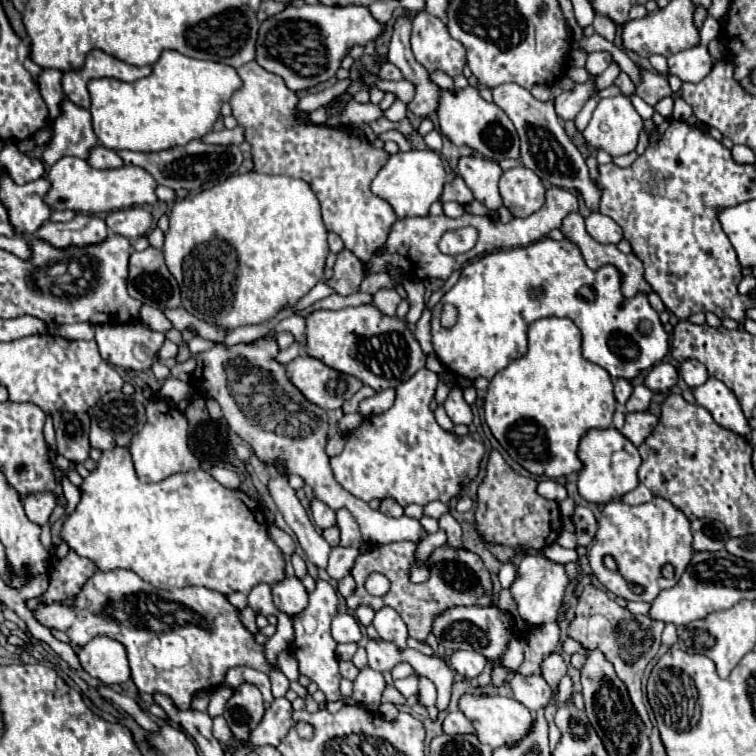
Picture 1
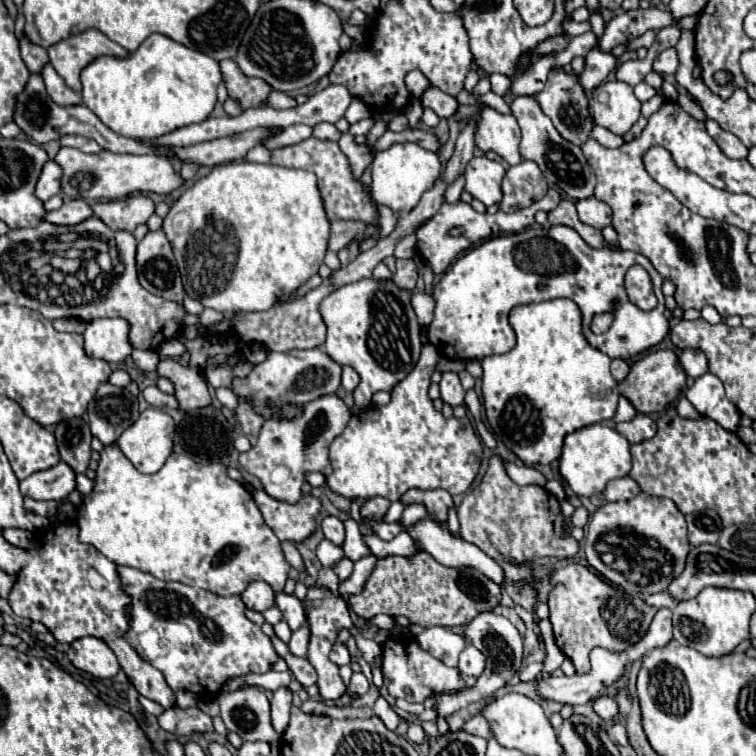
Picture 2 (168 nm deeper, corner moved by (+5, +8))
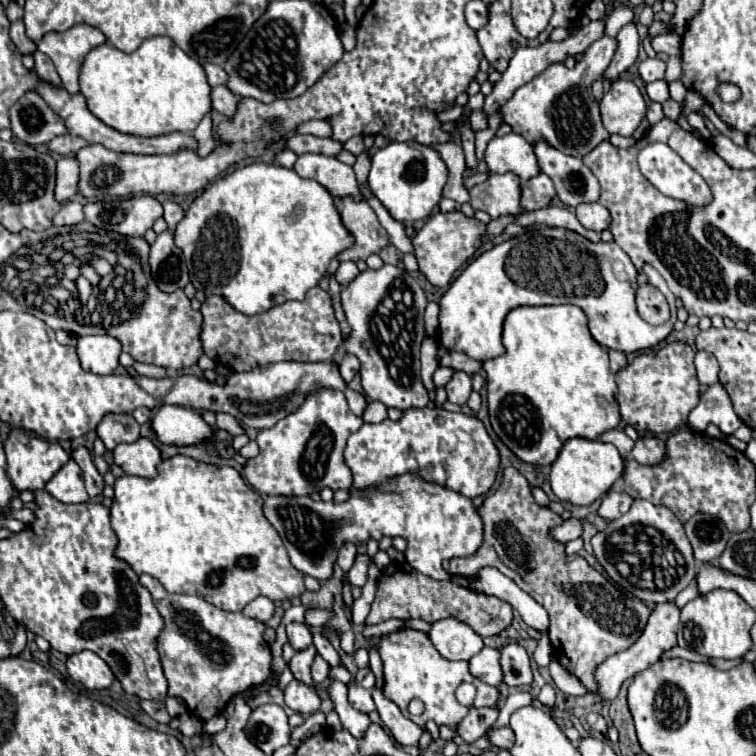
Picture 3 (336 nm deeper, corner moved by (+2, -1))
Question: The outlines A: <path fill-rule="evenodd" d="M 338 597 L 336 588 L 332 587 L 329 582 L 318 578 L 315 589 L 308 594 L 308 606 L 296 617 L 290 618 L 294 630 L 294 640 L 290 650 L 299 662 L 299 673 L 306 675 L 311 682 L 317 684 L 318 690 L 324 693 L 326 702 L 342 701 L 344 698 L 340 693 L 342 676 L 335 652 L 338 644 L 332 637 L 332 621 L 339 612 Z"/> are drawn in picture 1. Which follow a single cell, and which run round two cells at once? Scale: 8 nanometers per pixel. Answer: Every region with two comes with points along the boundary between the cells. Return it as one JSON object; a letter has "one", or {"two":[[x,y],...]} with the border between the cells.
{"A":"one"}

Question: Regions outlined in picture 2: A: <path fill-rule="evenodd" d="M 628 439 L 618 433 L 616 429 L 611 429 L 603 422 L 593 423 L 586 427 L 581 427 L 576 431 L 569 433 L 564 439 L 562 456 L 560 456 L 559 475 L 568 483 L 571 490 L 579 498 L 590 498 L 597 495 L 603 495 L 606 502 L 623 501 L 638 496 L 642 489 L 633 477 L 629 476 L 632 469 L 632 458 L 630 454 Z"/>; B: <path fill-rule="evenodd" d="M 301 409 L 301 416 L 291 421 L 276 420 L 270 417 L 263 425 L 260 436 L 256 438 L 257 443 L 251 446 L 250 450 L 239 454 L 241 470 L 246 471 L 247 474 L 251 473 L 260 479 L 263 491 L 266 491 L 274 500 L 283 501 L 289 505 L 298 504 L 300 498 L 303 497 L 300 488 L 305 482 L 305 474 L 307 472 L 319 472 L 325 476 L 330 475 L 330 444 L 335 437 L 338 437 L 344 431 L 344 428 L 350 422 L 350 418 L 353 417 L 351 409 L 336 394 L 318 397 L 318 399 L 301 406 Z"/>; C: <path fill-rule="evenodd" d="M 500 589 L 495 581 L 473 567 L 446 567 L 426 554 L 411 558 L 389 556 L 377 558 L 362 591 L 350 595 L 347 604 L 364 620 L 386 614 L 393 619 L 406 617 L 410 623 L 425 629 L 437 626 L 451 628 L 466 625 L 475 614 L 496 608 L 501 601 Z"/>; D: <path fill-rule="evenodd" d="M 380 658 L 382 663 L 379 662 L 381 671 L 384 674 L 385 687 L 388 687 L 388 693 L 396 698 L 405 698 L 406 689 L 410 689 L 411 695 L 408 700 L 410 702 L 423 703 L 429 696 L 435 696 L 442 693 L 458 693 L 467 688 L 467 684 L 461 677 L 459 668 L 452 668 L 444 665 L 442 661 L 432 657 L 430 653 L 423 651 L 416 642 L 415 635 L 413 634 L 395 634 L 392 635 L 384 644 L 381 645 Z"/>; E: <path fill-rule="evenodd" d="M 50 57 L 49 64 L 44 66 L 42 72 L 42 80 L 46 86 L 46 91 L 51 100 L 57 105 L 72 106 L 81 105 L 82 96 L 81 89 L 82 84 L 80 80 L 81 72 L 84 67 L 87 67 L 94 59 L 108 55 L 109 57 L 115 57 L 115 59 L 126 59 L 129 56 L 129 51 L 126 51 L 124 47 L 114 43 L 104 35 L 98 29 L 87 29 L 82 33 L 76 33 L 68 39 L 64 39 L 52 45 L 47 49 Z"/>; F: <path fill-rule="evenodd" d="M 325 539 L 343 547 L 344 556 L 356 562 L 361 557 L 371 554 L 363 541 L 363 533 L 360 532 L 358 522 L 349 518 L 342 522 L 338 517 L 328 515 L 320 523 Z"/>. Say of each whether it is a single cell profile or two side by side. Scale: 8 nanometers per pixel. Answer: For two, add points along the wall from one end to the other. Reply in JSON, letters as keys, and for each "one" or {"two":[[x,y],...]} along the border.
{"A":{"two":[[628,476],[613,478],[605,486],[602,494]]},"B":"one","C":"one","D":"one","E":{"two":[[48,64],[54,68],[69,88],[80,93]]},"F":{"two":[[343,522],[344,536],[342,538],[342,545]]}}

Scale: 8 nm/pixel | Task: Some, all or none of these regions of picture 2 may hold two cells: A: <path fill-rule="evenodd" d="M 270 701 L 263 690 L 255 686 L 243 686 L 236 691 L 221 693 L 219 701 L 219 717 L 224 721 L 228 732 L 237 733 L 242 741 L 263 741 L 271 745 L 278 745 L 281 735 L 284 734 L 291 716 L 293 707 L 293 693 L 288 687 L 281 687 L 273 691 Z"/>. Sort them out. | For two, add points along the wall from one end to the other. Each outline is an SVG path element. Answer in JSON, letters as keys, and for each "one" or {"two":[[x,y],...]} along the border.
{"A":{"two":[[269,701],[270,724],[280,735]]}}

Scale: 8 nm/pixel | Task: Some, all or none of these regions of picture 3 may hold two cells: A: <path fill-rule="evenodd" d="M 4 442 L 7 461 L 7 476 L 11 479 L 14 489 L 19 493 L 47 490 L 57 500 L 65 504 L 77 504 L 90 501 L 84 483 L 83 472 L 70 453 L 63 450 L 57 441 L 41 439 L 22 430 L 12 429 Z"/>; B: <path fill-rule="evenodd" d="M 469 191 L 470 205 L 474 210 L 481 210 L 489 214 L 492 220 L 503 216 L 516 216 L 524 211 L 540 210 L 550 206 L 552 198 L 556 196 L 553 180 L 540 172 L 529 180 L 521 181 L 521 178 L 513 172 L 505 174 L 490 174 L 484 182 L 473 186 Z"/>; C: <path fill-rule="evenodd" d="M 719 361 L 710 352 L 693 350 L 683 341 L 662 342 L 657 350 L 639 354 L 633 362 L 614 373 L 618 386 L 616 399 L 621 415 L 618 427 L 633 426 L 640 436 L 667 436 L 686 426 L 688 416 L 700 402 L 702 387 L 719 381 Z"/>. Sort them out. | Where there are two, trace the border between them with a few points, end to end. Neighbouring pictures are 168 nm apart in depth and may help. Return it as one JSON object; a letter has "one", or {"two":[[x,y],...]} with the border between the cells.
{"A":{"two":[[70,459],[46,483],[44,489]]},"B":{"two":[[522,181],[520,186],[520,202],[524,210]]},"C":{"two":[[696,351],[693,364],[696,380],[702,386]]}}

